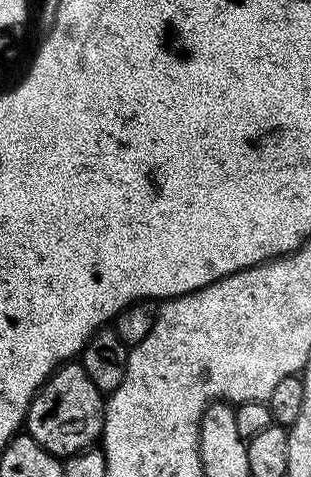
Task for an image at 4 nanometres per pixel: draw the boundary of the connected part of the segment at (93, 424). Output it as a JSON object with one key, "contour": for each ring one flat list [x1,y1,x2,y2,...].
{"contour":[[75,360,64,362,47,377,47,383,33,396,27,409,25,432,33,436,33,440,37,440,41,448,45,448,45,452,55,455,60,460,70,458,72,454,79,454,85,449,94,447,102,439,104,409,105,396,97,388,97,384,89,380,83,365]]}

